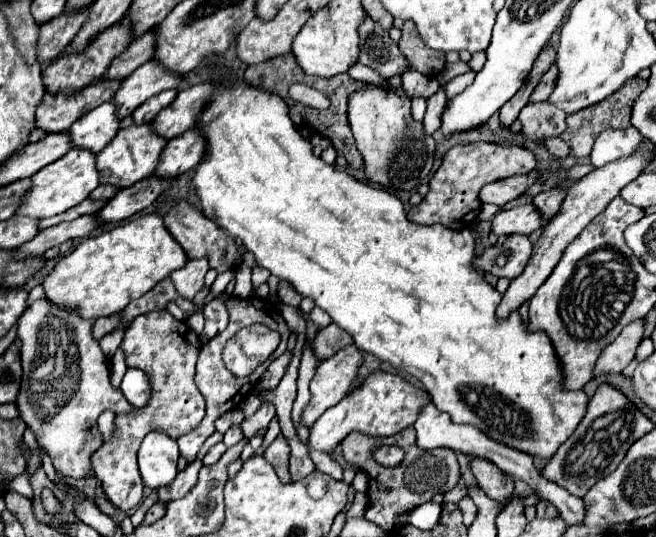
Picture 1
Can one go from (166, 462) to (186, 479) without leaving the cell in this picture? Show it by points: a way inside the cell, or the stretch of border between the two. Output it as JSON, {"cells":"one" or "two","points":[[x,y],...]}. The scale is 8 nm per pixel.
{"cells":"two","points":[[157,490],[159,488],[165,487],[166,485],[170,485],[170,483],[173,483],[174,479],[177,477],[177,474],[179,473],[179,470]]}

